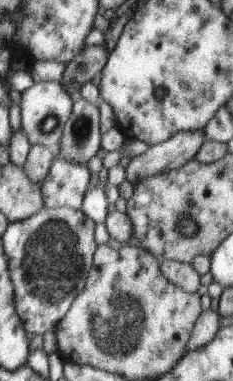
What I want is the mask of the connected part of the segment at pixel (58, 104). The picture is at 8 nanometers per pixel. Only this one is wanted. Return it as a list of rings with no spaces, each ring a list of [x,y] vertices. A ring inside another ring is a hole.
[[[58,81],[34,82],[33,86],[30,86],[21,94],[21,128],[26,132],[28,141],[31,145],[42,144],[57,155],[60,150],[58,146],[60,138],[66,122],[71,116],[75,98],[71,98],[63,83]]]

